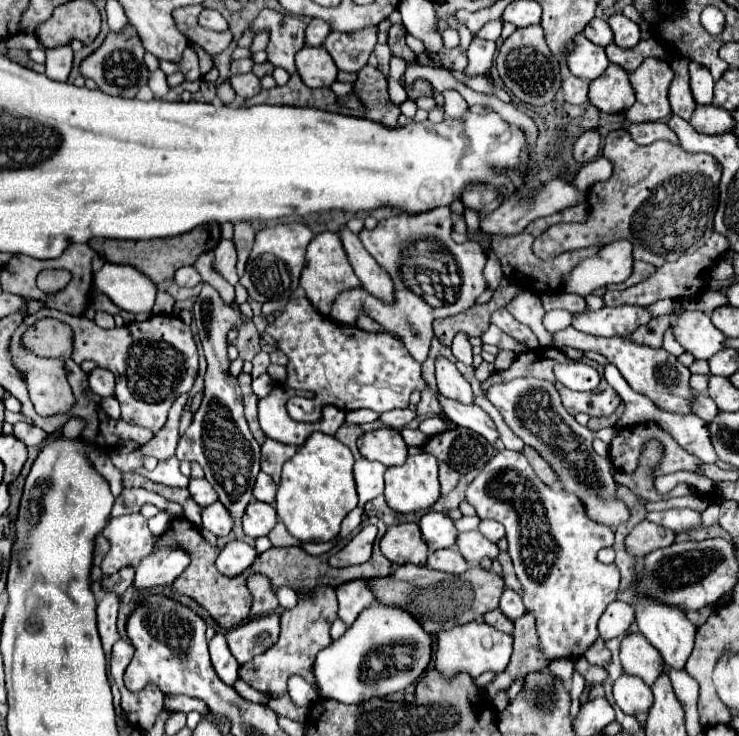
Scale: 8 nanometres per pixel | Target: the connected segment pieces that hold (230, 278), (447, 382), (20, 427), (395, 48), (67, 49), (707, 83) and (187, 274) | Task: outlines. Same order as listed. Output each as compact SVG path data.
M221 240L215 248L215 268L217 272L229 282L229 284L237 284L239 276L235 274L235 262L237 262L237 252L231 240Z
M445 356L435 358L435 376L437 376L437 388L443 396L449 396L463 404L473 404L473 392L469 382L463 378L457 366L449 362Z
M17 422L17 424L13 426L13 434L15 434L19 440L23 440L27 446L37 446L39 442L43 442L43 440L47 438L47 434L45 434L41 428L31 426L31 424L27 424L27 422Z
M393 24L391 30L389 30L389 48L393 52L393 56L399 56L403 58L405 62L413 62L417 56L415 52L407 46L405 42L405 26L403 24Z
M69 44L65 46L57 46L57 48L49 48L47 50L47 78L51 80L57 80L57 82L65 82L69 72L71 72L71 66L73 66L73 50Z
M691 62L689 64L691 74L691 92L697 104L711 104L713 102L713 86L715 80L707 68L701 68L701 64Z
M193 266L179 268L179 270L175 272L175 278L173 278L173 280L175 280L175 284L179 284L179 286L189 286L189 288L201 284L201 276L199 276L199 272L197 272Z

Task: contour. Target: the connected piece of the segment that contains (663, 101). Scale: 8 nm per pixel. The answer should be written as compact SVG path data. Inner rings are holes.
M645 58L643 64L629 74L635 90L635 104L625 112L627 122L655 122L671 114L667 90L673 80L673 68L669 62L659 58Z

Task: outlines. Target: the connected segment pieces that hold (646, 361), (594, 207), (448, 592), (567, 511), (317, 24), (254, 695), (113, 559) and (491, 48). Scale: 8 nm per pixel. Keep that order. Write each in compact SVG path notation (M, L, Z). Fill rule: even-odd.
M566 328L553 334L553 344L555 348L563 346L571 346L571 348L579 348L585 352L599 352L603 354L611 364L615 364L621 372L621 376L627 380L627 384L643 394L649 396L653 400L653 404L657 404L657 408L665 410L665 412L677 412L677 414L693 414L693 410L689 408L689 400L693 400L693 390L689 388L689 378L691 372L687 366L683 366L673 354L665 352L663 348L653 350L647 346L635 346L629 338L599 338L599 336L588 335L575 328Z
M613 130L605 138L601 154L613 162L613 174L607 182L597 182L589 194L587 202L591 216L585 224L555 224L545 230L533 242L533 254L539 260L551 260L561 252L571 252L587 248L593 244L609 244L617 240L629 240L633 244L633 258L649 262L653 266L663 266L665 262L675 262L683 254L693 254L701 248L713 234L713 216L719 200L719 180L721 164L709 154L689 154L679 144L655 142L649 146L633 144L625 130Z
M403 564L385 578L367 580L367 586L377 602L385 606L405 608L409 614L413 614L419 620L421 626L425 626L429 634L473 622L475 618L481 620L485 612L491 612L499 606L499 598L505 590L501 576L497 576L495 572L487 572L479 566L471 566L467 572L457 576L415 564ZM475 596L477 596L477 612L475 612Z
M501 450L497 456L493 456L483 466L479 476L467 486L465 500L477 510L479 518L497 520L505 526L509 540L509 556L513 558L517 578L525 590L521 598L525 602L525 608L533 610L537 616L539 648L545 652L549 660L581 656L597 640L599 636L597 622L605 612L607 604L615 600L619 588L617 566L615 564L607 566L597 560L597 550L613 546L611 528L589 520L575 494L553 492L551 488L547 488L537 478L523 452Z
M313 18L307 24L307 30L305 30L305 44L307 46L321 46L325 42L325 38L327 38L329 32L331 32L331 28L329 28L327 22Z
M237 680L237 682L233 684L233 688L235 688L235 692L237 692L243 700L257 702L257 704L267 704L267 700L269 700L269 696L265 696L263 692L257 692L257 690L251 688L249 684L245 684L243 680Z
M141 514L111 518L103 536L111 542L111 550L101 564L107 576L123 566L137 566L153 550L153 534Z
M475 36L467 50L469 66L465 68L465 72L467 74L485 74L493 64L493 54L495 54L495 42Z

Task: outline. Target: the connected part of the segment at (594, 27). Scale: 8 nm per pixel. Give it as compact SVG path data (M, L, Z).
M593 18L593 20L585 26L583 34L585 34L593 44L597 44L597 46L607 46L607 44L613 42L611 28L609 28L607 20L603 20L603 18Z

